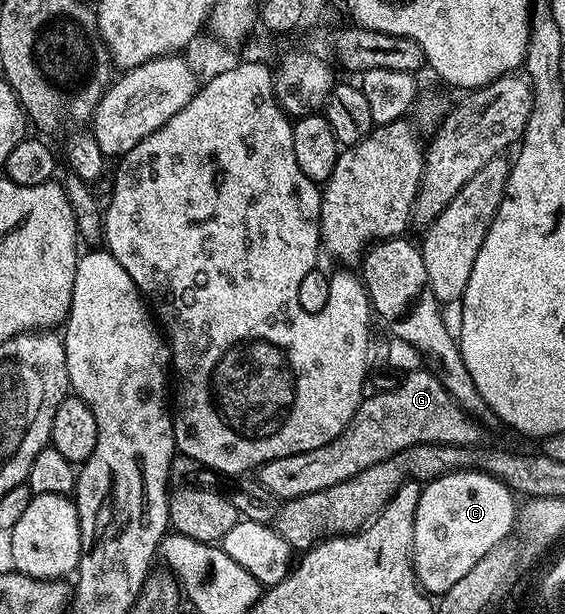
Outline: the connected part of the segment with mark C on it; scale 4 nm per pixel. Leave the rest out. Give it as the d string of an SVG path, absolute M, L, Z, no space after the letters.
M453 471L429 480L422 487L420 501L414 514L414 576L423 591L441 597L446 591L454 591L461 579L479 570L478 562L498 541L513 531L516 512L516 496L508 485L483 471Z

